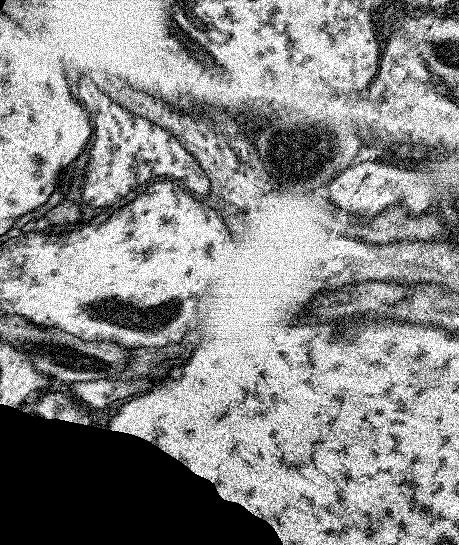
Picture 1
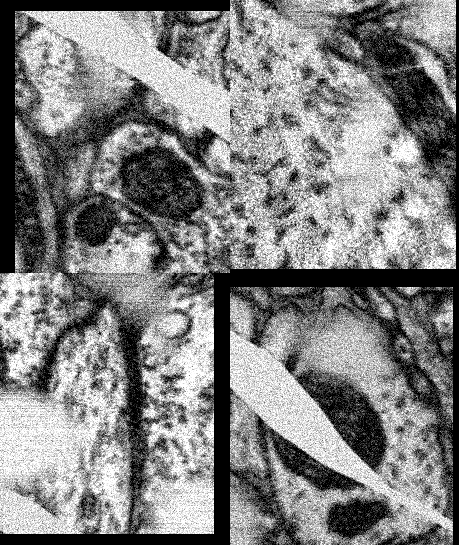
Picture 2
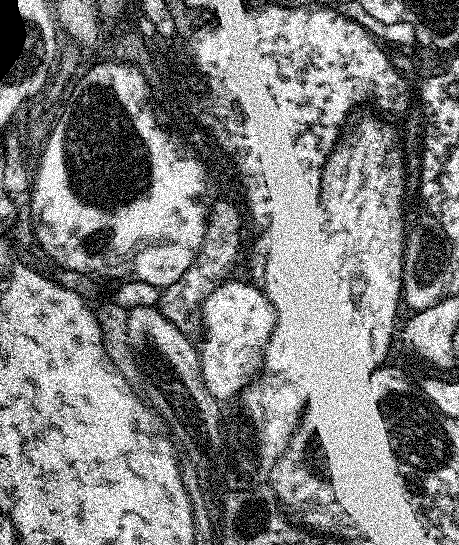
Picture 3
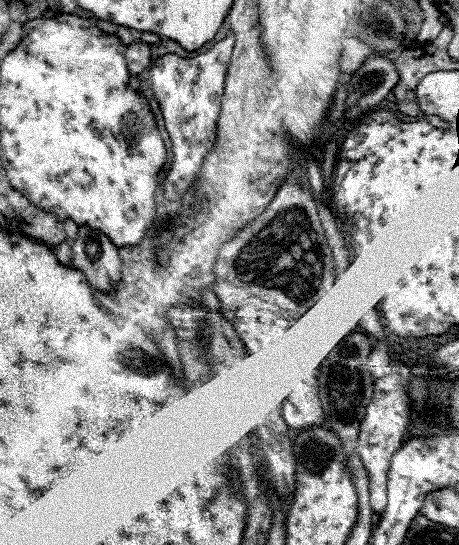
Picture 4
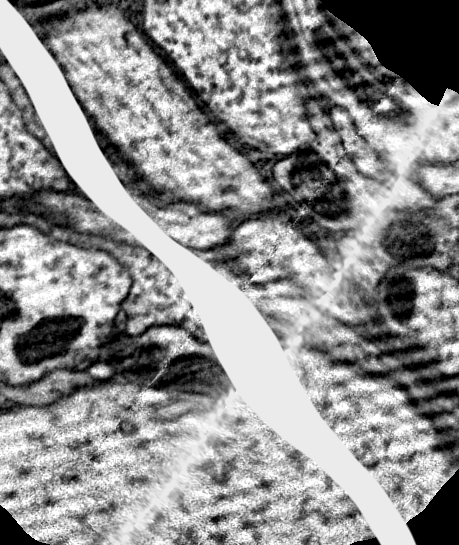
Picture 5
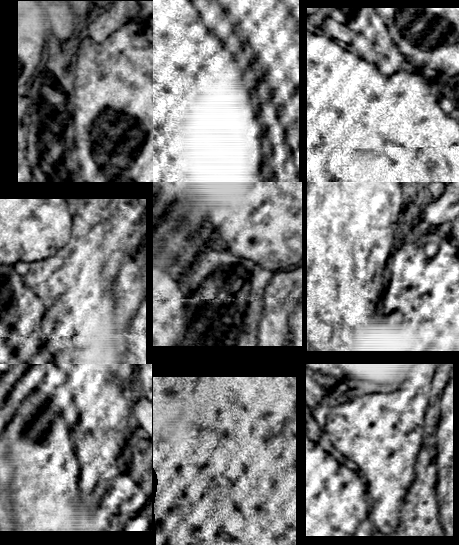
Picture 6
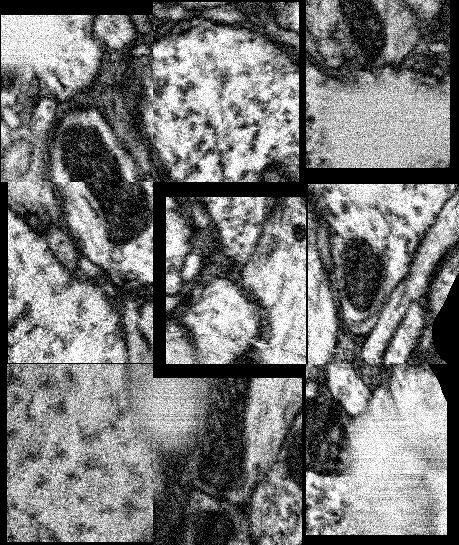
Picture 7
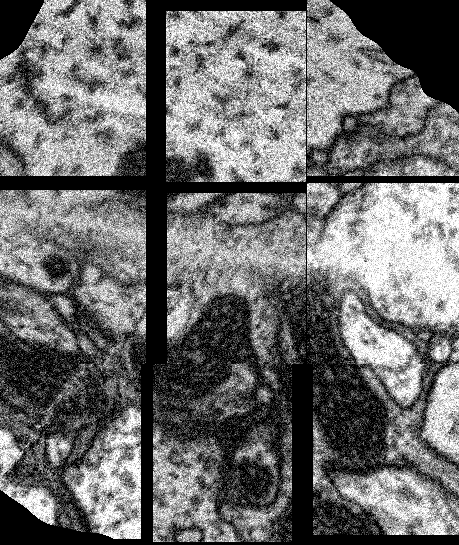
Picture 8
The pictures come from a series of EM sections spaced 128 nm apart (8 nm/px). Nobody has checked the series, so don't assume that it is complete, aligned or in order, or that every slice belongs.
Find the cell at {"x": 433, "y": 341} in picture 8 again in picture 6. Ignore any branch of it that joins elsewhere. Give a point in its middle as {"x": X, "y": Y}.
{"x": 310, "y": 392}

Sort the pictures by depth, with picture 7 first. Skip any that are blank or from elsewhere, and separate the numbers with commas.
7, 3, 2, 5, 6, 1, 4, 8

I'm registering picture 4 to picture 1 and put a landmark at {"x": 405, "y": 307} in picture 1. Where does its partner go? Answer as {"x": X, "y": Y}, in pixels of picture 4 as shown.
{"x": 176, "y": 387}

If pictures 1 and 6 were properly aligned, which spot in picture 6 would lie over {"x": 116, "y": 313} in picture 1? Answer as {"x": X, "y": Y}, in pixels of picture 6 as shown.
{"x": 111, "y": 163}

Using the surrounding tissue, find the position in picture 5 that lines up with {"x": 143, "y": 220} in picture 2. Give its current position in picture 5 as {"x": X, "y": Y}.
{"x": 424, "y": 273}

